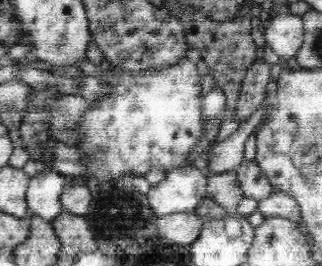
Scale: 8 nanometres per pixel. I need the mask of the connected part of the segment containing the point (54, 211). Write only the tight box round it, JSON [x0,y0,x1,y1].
[26,171,68,220]

